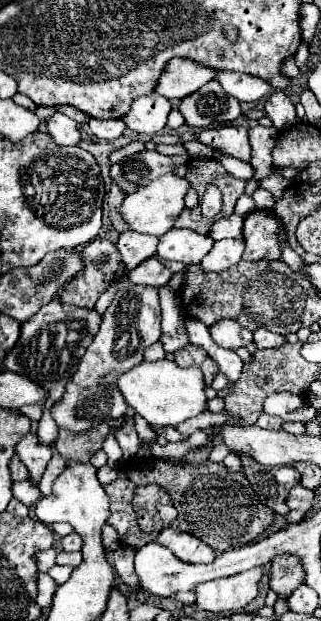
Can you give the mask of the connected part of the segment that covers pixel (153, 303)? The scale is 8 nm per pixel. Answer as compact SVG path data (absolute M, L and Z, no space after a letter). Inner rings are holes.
M125 263L119 265L115 273L117 293L101 321L99 333L93 337L87 347L83 359L71 381L67 383L67 391L61 401L53 405L53 419L61 429L81 433L95 425L107 423L111 419L123 417L127 403L115 385L119 373L139 365L143 361L143 353L149 345L153 345L161 335L161 309L159 309L159 289L135 285L129 279L123 279L127 273Z

